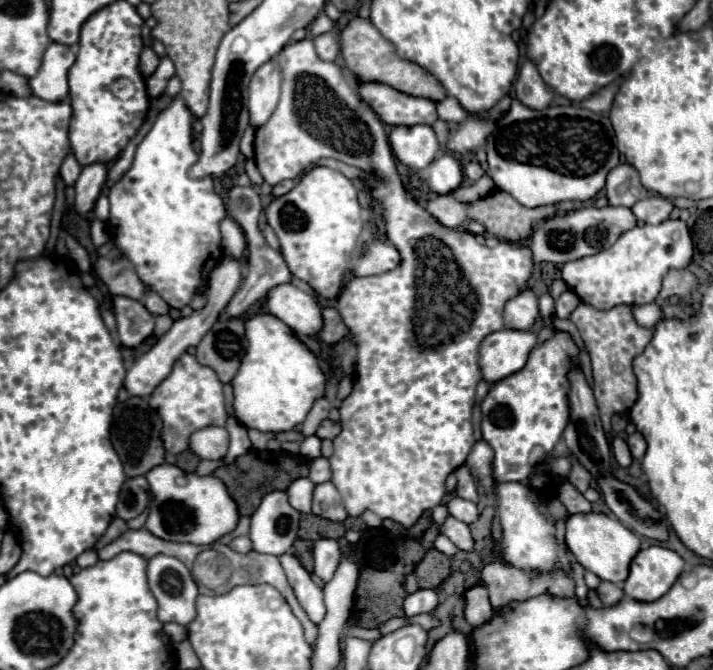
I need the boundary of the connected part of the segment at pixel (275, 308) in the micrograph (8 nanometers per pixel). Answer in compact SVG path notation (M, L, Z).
M283 284L269 290L265 308L267 312L283 320L297 334L305 334L313 338L323 328L319 302L311 294L299 290L293 284Z

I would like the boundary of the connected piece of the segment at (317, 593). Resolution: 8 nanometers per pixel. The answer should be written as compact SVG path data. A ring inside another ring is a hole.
M293 554L279 556L279 560L281 560L281 566L287 574L287 580L289 580L301 608L307 612L307 616L313 624L319 624L325 618L323 590L311 580L309 572L299 564L299 560Z

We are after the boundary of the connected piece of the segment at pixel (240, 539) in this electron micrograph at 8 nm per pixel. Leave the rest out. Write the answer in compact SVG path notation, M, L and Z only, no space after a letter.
M235 536L235 538L229 542L229 548L235 550L235 552L245 554L245 552L251 550L251 540L249 540L247 536Z

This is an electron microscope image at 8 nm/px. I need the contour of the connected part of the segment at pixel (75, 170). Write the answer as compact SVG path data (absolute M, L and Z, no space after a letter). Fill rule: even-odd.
M69 152L69 154L65 156L59 172L61 172L61 176L63 176L63 180L65 180L67 186L73 186L73 184L75 184L77 176L81 174L81 164L79 164L77 158L73 156L73 152Z

